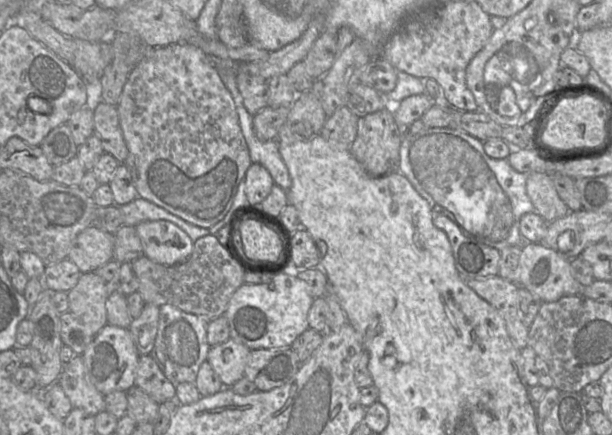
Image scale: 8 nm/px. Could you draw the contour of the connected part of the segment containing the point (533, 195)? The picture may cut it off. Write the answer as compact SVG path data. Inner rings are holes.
M537 172L528 174L526 192L536 213L547 223L564 217L570 212L555 189L552 174Z

